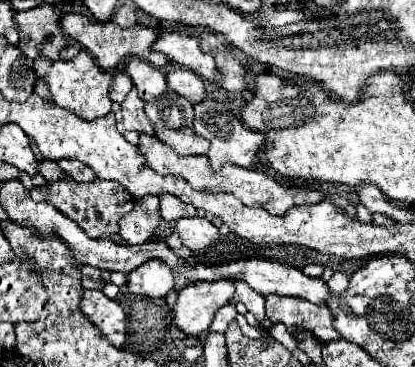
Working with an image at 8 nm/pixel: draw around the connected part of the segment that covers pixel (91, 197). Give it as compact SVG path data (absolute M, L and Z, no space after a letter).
M98 178L91 183L77 183L73 179L63 179L45 187L33 187L31 197L33 201L49 201L53 207L61 209L61 213L65 213L67 217L73 217L73 221L77 221L77 225L81 225L81 229L93 239L101 239L117 233L121 217L132 211L124 210L124 205L133 200L123 186Z

